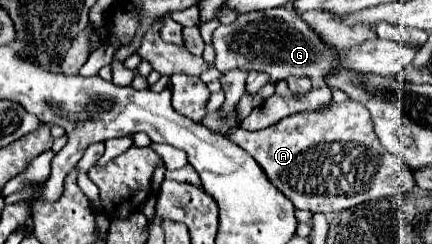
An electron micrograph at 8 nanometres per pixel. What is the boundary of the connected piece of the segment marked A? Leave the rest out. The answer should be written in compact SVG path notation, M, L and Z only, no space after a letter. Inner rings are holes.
M352 99L334 103L330 111L292 115L262 131L238 129L230 135L230 141L258 159L260 167L268 173L268 179L288 199L296 199L296 207L304 207L312 213L344 211L364 201L406 193L416 185L408 163L402 157L390 155L380 145L368 109ZM350 171L354 171L352 183L348 181Z

